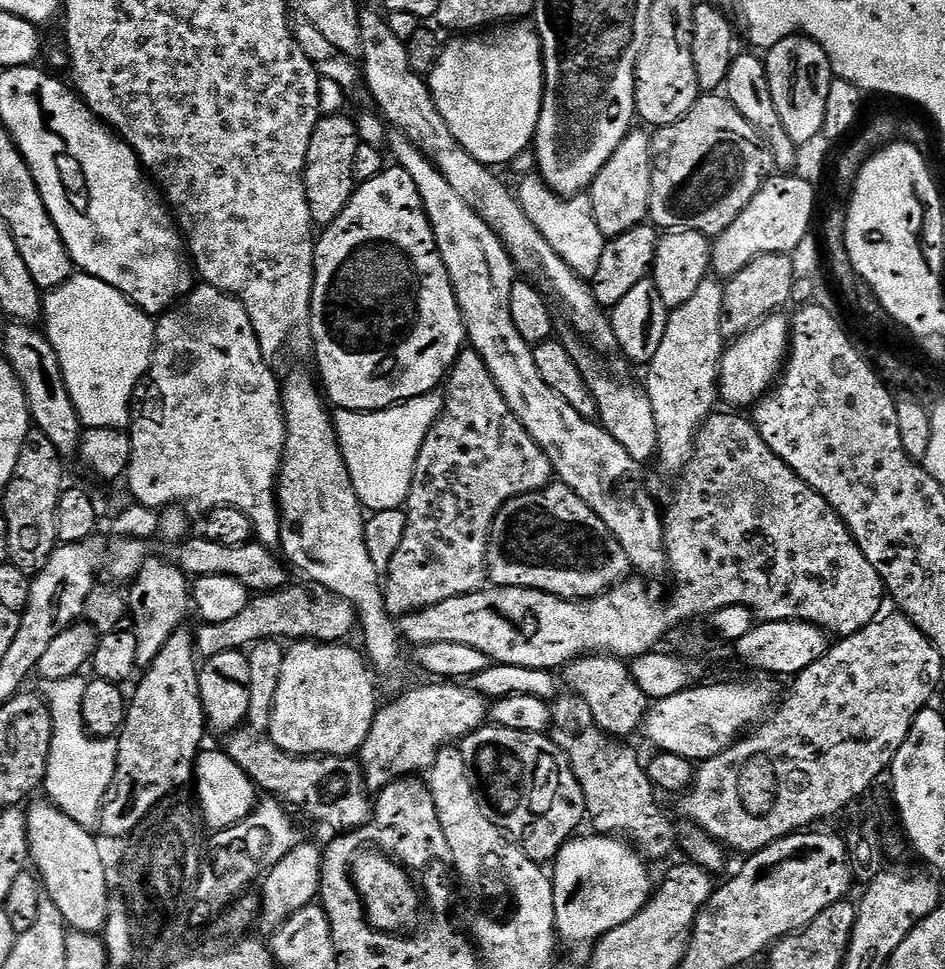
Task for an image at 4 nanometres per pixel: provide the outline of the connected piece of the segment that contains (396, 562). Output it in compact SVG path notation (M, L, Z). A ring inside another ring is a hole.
M471 346L465 347L456 363L453 364L446 384L449 384L452 389L446 392L444 396L444 410L440 419L434 422L434 426L429 430L428 436L422 442L422 450L418 454L418 462L414 466L414 474L412 475L412 488L408 491L406 501L406 511L408 513L406 534L402 538L402 546L398 546L398 550L390 562L386 573L386 583L383 585L384 602L387 611L396 618L403 618L409 612L421 612L426 606L446 602L446 598L458 598L462 594L481 591L488 580L488 539L498 510L510 498L521 496L527 492L542 490L547 484L553 483L554 480L552 464L548 460L547 454L540 449L538 442L534 442L534 438L530 438L526 426L522 426L522 422L518 422L514 410L510 410L510 406L506 406L506 398L502 398L502 390L498 390L498 386L490 374L486 362Z

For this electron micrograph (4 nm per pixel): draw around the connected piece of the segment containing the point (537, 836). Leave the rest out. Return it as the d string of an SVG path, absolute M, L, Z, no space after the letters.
M481 726L459 741L458 747L466 758L466 766L470 766L477 789L482 793L484 812L490 818L490 822L494 822L505 836L519 844L526 858L541 866L547 865L547 860L548 863L555 861L562 846L581 831L580 823L585 823L588 811L582 786L566 754L554 743L551 735Z

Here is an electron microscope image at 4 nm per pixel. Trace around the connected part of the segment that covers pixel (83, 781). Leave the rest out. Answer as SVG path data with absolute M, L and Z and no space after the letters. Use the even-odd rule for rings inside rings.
M83 675L50 680L43 685L42 695L48 701L50 718L52 719L52 737L50 738L50 758L48 759L48 773L44 775L42 785L47 799L56 807L61 808L78 826L89 830L95 829L100 823L100 811L106 798L106 790L110 790L110 782L114 778L114 770L118 762L118 746L112 738L93 738L84 727L82 718L82 694L86 690L88 680Z

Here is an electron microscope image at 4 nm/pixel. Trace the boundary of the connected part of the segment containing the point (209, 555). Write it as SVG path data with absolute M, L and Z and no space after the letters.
M196 534L196 537L194 536L175 545L176 557L174 557L174 563L189 578L230 576L238 578L240 582L256 594L275 592L289 583L289 569L286 567L285 561L279 555L276 557L272 553L275 551L267 544L253 542L242 546L222 546L222 542L210 542L204 539L203 535Z

